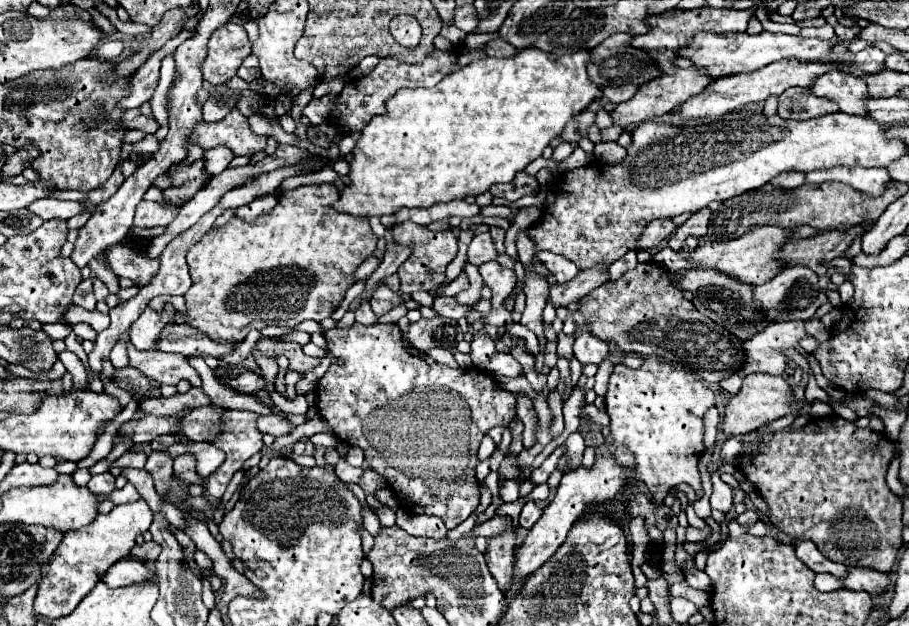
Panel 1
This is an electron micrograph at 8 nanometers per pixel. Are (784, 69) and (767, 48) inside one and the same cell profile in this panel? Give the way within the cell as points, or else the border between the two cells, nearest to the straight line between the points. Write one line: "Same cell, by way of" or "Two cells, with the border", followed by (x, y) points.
Two cells, with the border (714, 79), (743, 72), (754, 72), (763, 66), (767, 66), (767, 64), (784, 59), (796, 58), (803, 62), (827, 61)

